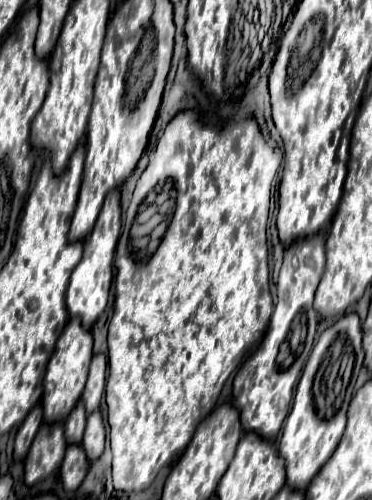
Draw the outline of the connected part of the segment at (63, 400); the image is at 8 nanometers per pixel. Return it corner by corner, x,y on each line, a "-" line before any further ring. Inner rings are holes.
72,317
56,343
56,351
54,351
54,355
48,363
46,375
44,375
42,407
44,407
46,423
64,423
66,421
66,417
70,415
70,411
74,409
76,401
82,395
90,361
92,361
92,335
90,335
90,331
86,331
82,327
78,317

